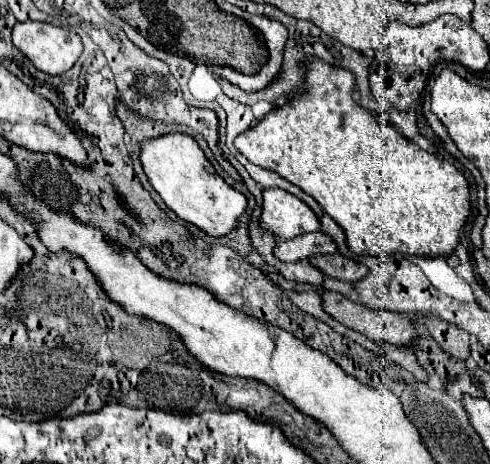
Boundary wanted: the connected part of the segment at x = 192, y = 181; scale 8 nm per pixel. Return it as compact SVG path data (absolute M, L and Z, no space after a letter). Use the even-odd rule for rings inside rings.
M162 134L140 142L140 164L164 204L184 222L198 226L208 236L228 234L246 210L246 198L230 188L206 160L198 142L188 134Z

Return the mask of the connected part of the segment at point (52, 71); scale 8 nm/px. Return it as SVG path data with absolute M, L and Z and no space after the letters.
M20 22L12 28L12 42L14 46L24 54L28 56L28 60L42 72L50 74L50 76L60 76L64 74L66 70L70 70L76 60L80 58L82 54L82 42L80 42L80 36L76 32L72 32L70 28L64 28L64 26L54 26L54 24L48 24L48 22Z

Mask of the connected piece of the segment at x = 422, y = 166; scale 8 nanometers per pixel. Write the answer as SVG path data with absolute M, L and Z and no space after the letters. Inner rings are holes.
M318 58L308 60L306 90L300 98L272 110L252 130L236 136L234 146L252 164L278 172L288 182L310 194L324 212L344 230L354 254L406 254L450 256L460 244L460 230L470 216L470 188L464 174L450 162L424 152L406 140L394 126L382 126L352 98L354 76Z

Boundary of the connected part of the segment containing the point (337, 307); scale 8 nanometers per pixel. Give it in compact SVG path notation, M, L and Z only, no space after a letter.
M324 290L322 292L322 306L324 306L324 312L330 314L334 320L338 320L340 324L344 324L350 330L356 330L356 332L368 336L376 344L386 342L386 344L394 344L394 346L410 346L418 336L414 324L406 316L396 316L394 312L372 312L372 308L364 308L362 304L356 304L338 292Z

